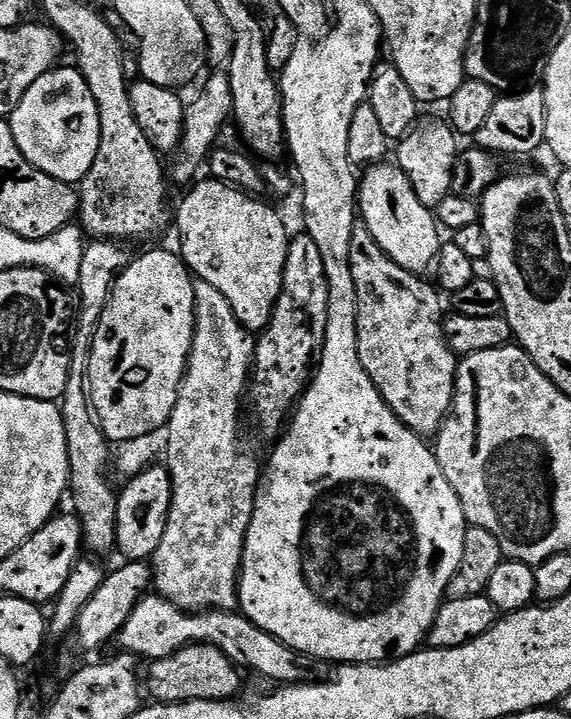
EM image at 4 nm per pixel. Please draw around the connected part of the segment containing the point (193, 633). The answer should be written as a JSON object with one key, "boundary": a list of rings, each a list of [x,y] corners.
{"boundary":[[[159,594],[145,595],[134,606],[134,612],[120,631],[118,644],[125,653],[137,658],[148,656],[149,661],[166,658],[175,651],[182,650],[188,644],[213,644],[235,662],[241,669],[253,668],[260,676],[268,680],[277,680],[277,685],[299,684],[312,672],[313,657],[302,656],[281,640],[275,640],[266,630],[250,622],[239,611],[185,612],[174,606]]]}

